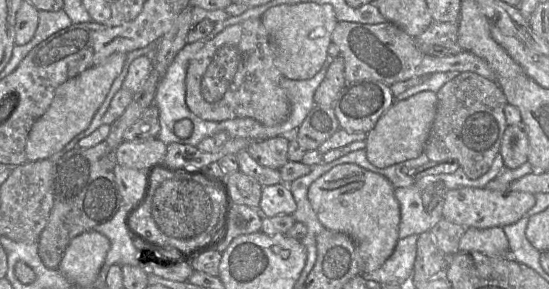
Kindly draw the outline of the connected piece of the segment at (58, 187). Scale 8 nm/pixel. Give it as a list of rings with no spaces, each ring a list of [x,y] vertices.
[[[151,66],[148,78],[140,90],[132,95],[123,114],[110,125],[109,134],[103,141],[87,148],[75,146],[53,163],[53,206],[38,239],[38,254],[47,268],[58,269],[63,254],[74,237],[108,222],[117,213],[121,205],[121,195],[114,176],[116,151],[124,141],[124,132],[153,104],[158,82],[158,74]]]

